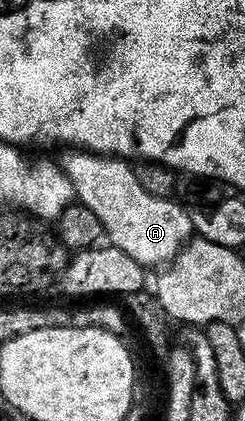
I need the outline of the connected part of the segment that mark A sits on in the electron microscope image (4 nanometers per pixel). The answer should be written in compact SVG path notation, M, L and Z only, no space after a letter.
M86 151L64 153L67 154L61 160L61 168L73 183L78 204L97 215L106 240L114 248L125 251L129 259L137 259L137 263L148 270L158 270L170 265L196 236L191 213L183 210L184 206L178 200L149 195L128 162L118 157L99 157Z

